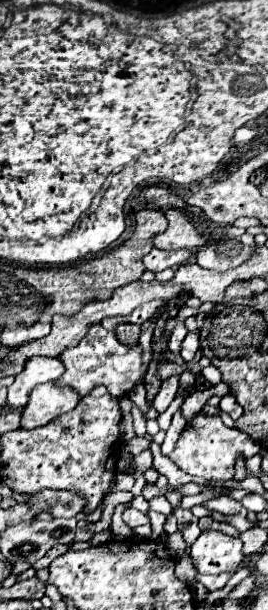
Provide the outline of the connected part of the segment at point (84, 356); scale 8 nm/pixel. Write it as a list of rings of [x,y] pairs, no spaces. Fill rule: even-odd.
[[[101,324],[89,326],[87,336],[73,348],[65,348],[59,354],[59,360],[65,366],[65,372],[61,378],[55,380],[57,386],[69,386],[73,388],[79,396],[89,394],[89,390],[97,384],[103,384],[109,394],[115,398],[127,396],[137,382],[143,380],[145,370],[143,370],[143,348],[141,344],[125,344],[117,340],[115,330],[105,330]]]

